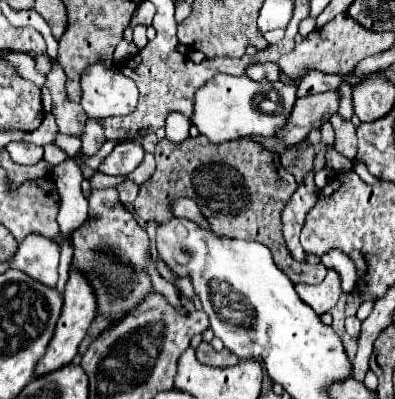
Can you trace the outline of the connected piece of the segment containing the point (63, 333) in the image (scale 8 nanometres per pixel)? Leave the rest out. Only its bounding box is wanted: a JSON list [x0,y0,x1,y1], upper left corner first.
[35,269,97,375]

